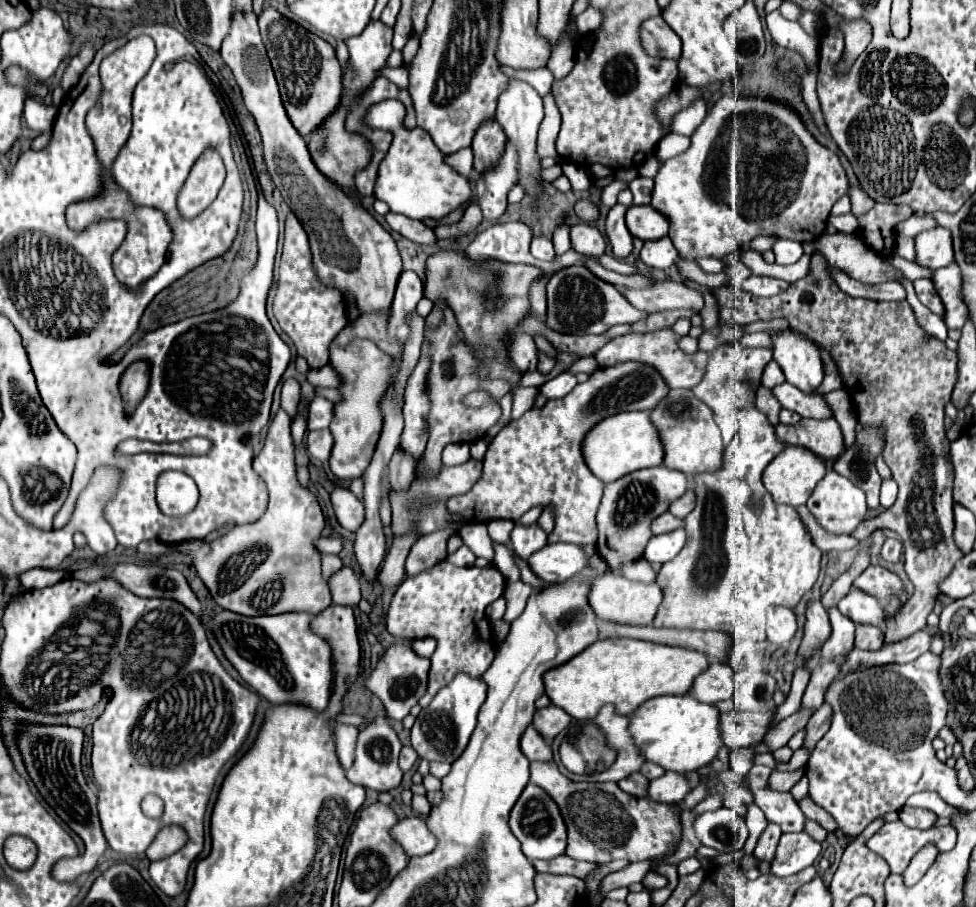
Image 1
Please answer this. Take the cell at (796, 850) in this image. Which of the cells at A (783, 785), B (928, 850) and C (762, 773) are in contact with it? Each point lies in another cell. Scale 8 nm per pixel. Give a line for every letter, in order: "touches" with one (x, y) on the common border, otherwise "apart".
A: apart
B: apart
C: touches (793, 832)

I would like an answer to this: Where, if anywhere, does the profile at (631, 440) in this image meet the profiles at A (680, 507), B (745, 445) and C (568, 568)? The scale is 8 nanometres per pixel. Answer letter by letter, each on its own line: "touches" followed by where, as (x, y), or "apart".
A: apart
B: apart
C: apart

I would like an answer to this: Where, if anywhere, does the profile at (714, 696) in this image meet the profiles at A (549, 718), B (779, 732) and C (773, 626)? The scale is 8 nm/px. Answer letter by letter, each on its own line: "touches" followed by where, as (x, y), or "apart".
A: apart
B: apart
C: apart

